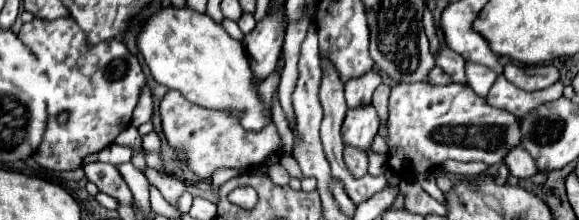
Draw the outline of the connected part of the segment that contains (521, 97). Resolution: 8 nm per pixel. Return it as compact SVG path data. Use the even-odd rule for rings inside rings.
M498 76L498 80L494 82L494 86L492 86L492 90L486 98L486 102L494 108L500 108L500 110L514 114L516 118L522 118L524 114L528 114L536 106L550 102L550 100L558 100L560 96L562 96L562 82L556 82L548 90L526 92L526 90L512 86L504 76Z

